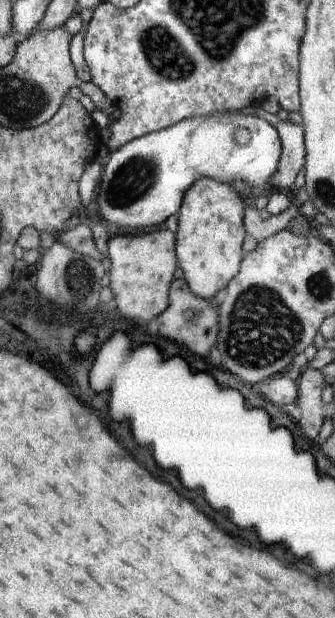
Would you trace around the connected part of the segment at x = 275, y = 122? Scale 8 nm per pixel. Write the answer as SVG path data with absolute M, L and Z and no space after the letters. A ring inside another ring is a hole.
M259 107L254 114L263 118L278 132L281 141L281 156L278 169L274 173L275 189L290 187L298 173L302 171L305 164L305 145L303 142L303 129L299 124L290 120L280 120L276 114L271 114Z

